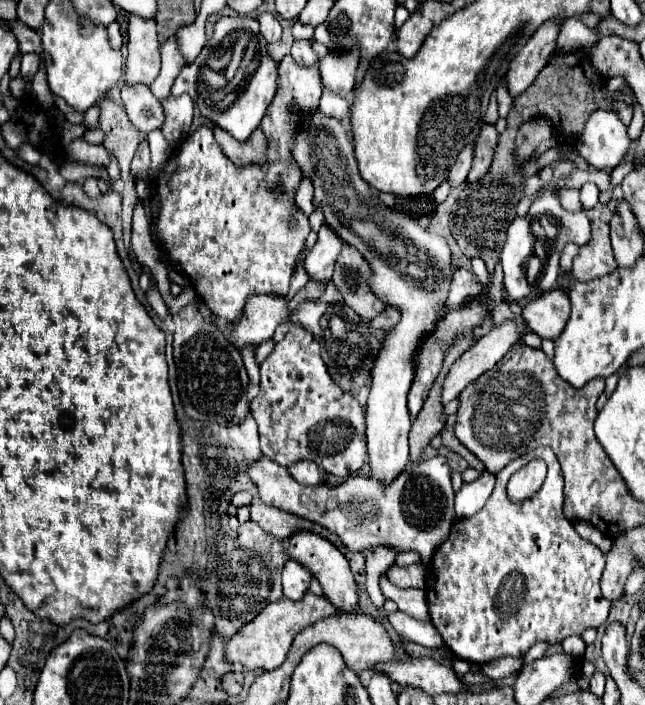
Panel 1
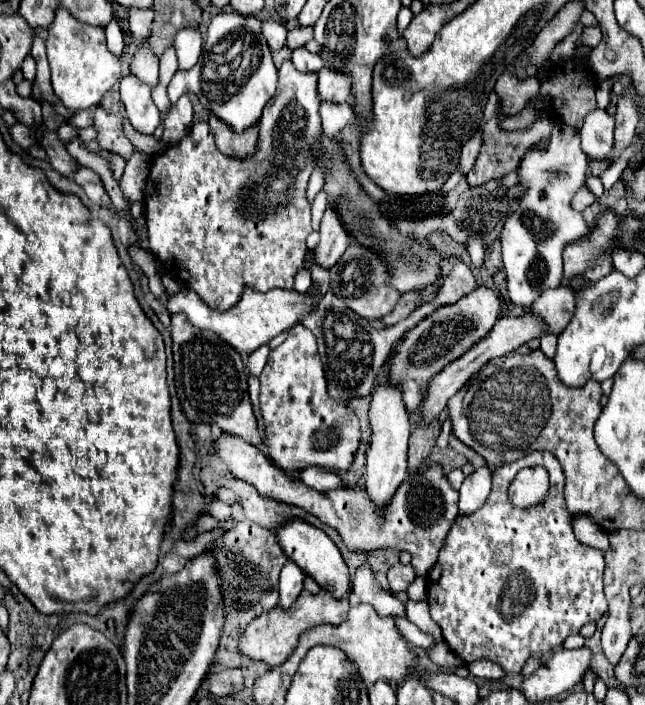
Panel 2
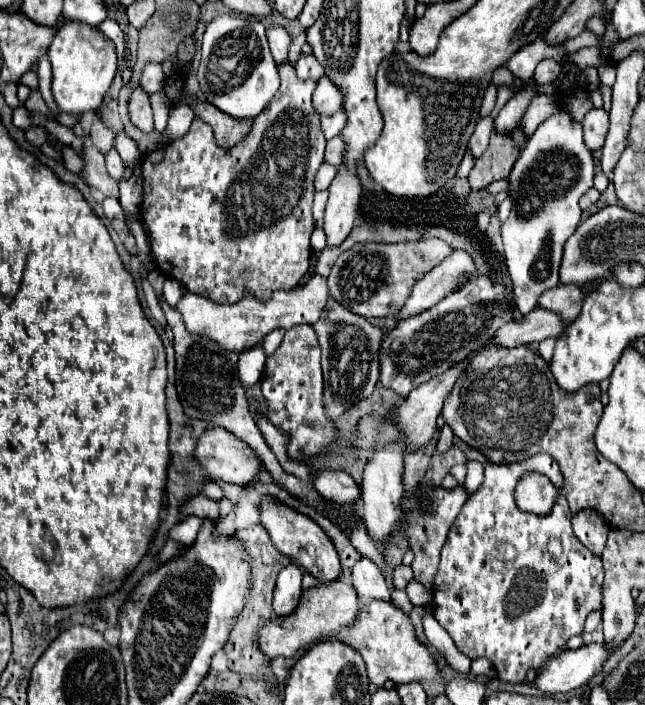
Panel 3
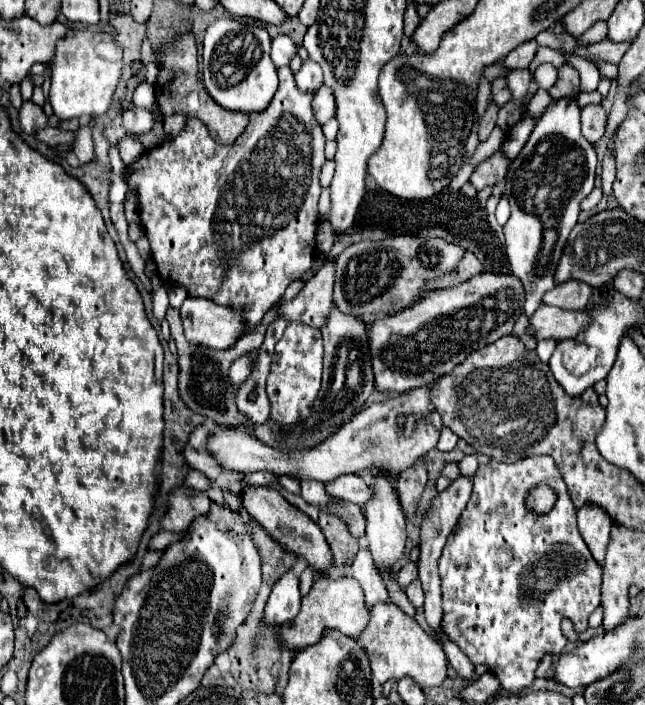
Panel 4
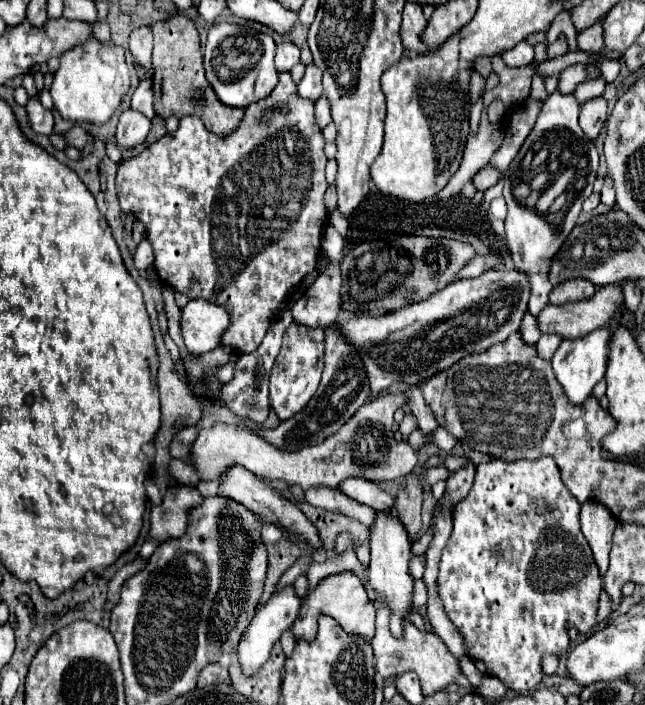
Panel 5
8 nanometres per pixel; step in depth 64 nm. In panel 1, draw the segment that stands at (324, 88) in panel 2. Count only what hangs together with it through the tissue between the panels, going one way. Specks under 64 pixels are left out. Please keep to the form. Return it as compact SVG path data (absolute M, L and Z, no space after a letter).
M352 50L350 54L326 54L320 60L320 74L322 74L322 88L345 98L349 104L353 103L356 68L358 68L358 52Z

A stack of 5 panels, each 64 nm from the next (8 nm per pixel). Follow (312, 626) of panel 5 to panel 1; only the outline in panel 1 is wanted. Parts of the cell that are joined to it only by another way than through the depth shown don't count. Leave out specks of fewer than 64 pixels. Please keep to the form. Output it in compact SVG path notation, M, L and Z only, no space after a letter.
M306 592L300 600L278 600L268 604L252 622L248 622L240 632L236 632L228 646L226 646L226 658L230 662L240 662L246 668L264 668L264 670L274 670L278 668L288 654L288 648L292 646L292 640L296 638L298 632L308 628L308 624L314 624L316 620L324 620L324 616L332 616L336 608L326 596L314 596Z

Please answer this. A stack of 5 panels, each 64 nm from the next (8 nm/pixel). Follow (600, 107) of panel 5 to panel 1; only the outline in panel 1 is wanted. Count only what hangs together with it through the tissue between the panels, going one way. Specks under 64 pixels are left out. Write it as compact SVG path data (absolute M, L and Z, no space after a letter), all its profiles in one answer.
M612 110L592 112L584 132L578 136L578 152L598 170L612 170L628 152L626 126Z

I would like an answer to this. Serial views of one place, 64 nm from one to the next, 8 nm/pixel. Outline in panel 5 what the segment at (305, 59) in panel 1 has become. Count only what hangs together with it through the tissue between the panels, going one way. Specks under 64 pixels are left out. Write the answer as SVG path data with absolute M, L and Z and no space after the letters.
M308 66L306 68L306 74L298 86L298 94L306 100L312 100L316 102L324 90L322 90L322 72L316 68L316 66Z

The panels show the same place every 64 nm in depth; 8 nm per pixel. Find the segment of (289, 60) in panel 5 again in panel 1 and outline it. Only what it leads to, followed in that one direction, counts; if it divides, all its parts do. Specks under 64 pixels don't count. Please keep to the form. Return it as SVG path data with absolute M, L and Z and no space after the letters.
M262 14L258 18L258 22L260 22L260 32L266 38L266 42L268 44L278 44L280 38L282 38L282 26L280 26L280 22L272 14Z

